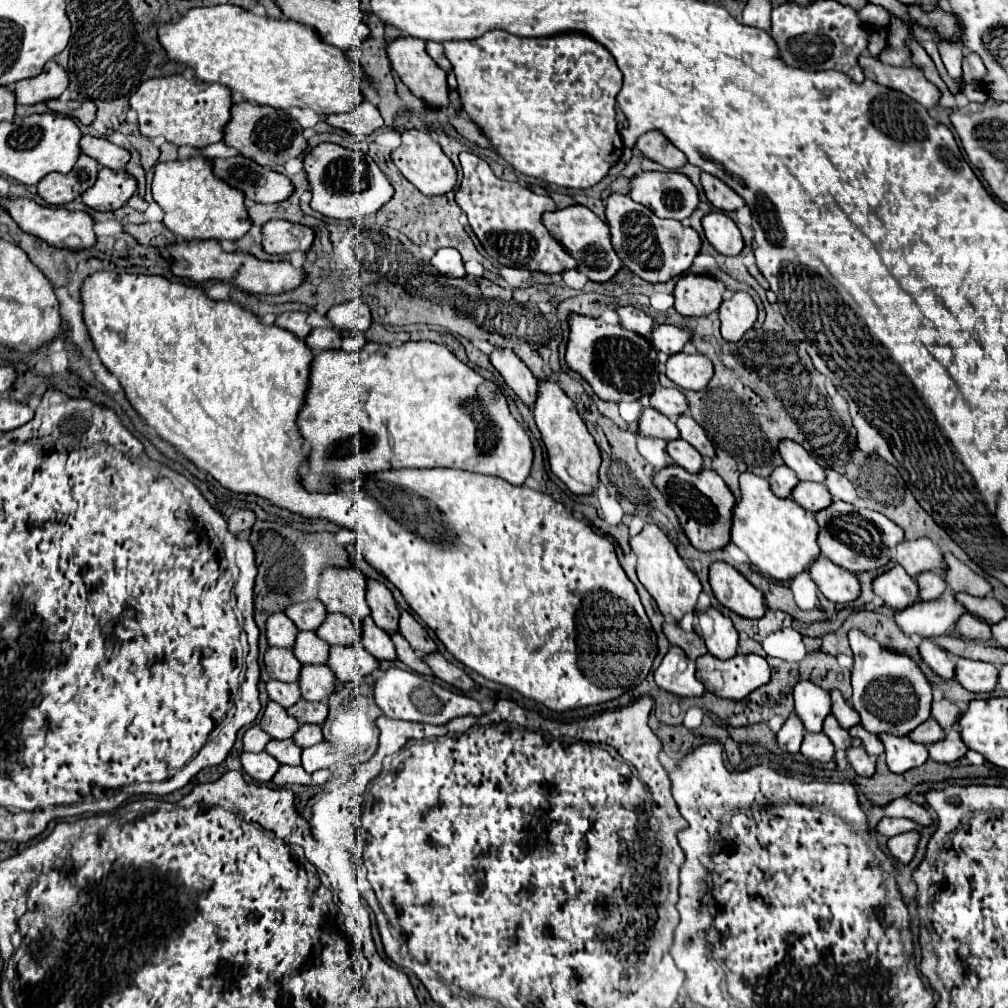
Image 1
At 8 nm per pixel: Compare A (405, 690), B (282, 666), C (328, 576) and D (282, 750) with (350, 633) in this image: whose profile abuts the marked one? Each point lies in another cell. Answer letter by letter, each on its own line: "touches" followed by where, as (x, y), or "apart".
A: apart
B: apart
C: touches (353, 618)
D: apart

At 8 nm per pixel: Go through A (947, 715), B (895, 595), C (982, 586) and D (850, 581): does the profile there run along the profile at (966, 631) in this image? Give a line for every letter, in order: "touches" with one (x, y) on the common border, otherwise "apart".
A: apart
B: apart
C: apart
D: apart

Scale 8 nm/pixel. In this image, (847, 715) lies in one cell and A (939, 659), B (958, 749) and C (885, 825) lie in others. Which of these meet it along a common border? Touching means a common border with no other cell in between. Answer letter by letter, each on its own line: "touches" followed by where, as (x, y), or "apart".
A: apart
B: apart
C: apart

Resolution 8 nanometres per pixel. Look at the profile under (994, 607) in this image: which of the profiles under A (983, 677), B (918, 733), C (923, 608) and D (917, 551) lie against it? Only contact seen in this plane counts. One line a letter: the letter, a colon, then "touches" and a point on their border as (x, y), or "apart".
A: apart
B: apart
C: touches (959, 602)
D: apart

